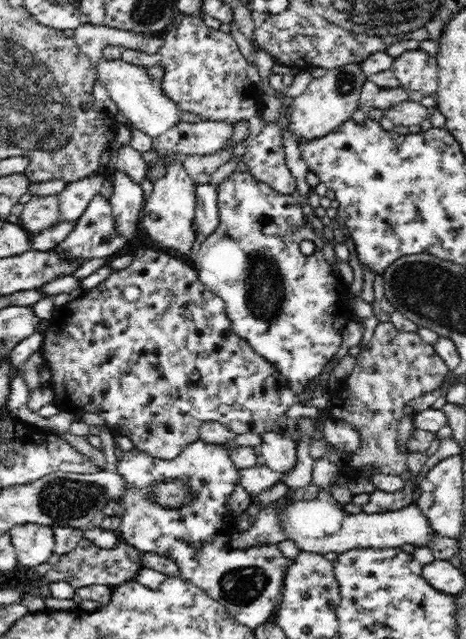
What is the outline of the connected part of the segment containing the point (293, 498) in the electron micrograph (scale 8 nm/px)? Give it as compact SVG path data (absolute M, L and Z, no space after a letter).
M279 480L266 490L251 496L251 503L259 502L265 507L274 507L277 519L282 524L286 538L295 542L300 551L326 554L329 551L341 554L353 548L402 548L413 545L415 548L428 547L436 533L430 527L428 519L418 506L413 503L397 511L383 513L350 514L335 501L328 487L321 488L316 484L306 487L291 488Z

